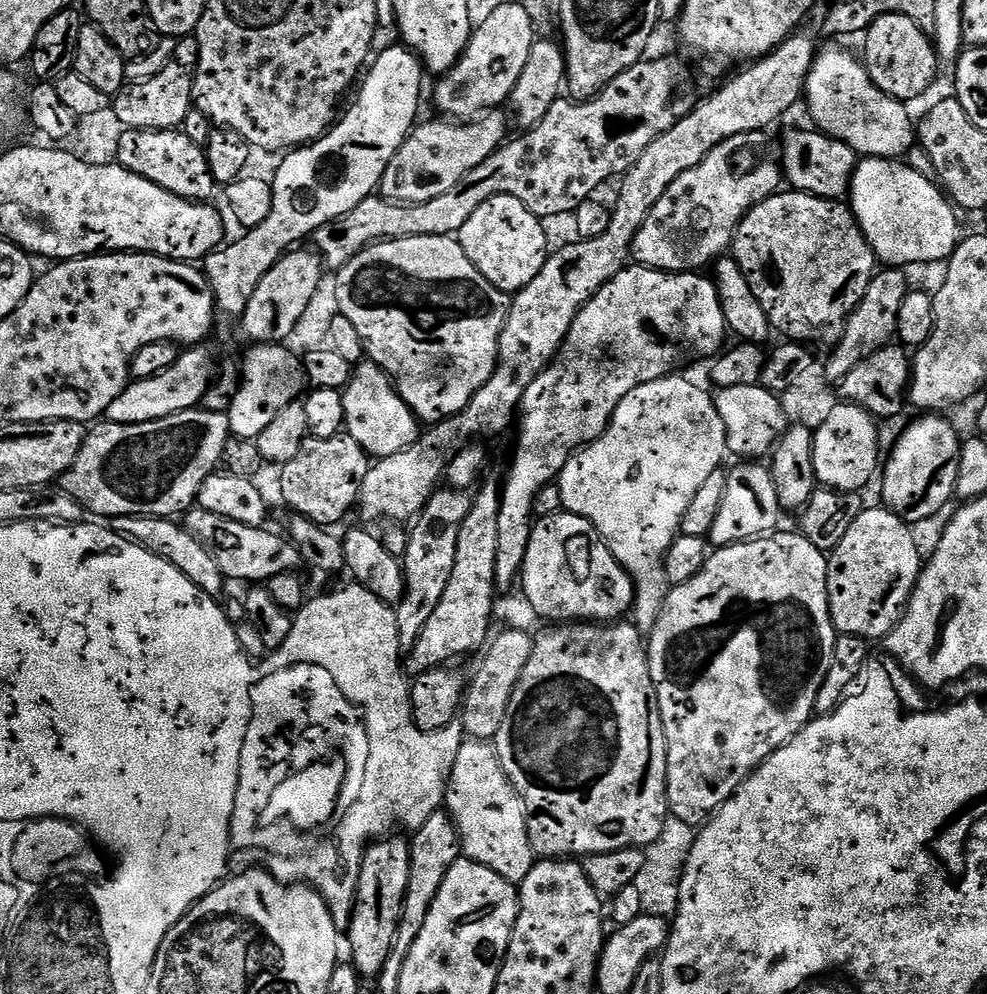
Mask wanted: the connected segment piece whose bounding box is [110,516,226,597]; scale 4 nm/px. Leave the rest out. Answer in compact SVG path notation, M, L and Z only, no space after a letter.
M114 516L111 517L110 526L135 544L150 549L155 556L161 556L163 560L171 562L175 568L182 570L182 574L186 574L186 578L190 578L190 582L203 588L208 595L221 595L220 591L223 590L224 584L226 585L226 577L220 571L211 547L199 540L193 532L189 532L183 523L166 516Z

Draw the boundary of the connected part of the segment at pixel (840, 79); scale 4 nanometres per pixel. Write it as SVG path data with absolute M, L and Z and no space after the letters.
M821 47L817 51L816 61L804 84L811 123L827 136L850 145L857 157L879 156L892 160L907 157L918 140L907 103L885 94L876 85L865 61L857 53L856 56L844 48Z

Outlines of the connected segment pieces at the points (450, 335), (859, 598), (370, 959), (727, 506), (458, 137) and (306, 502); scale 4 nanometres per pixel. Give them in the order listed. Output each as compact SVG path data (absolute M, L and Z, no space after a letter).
M419 236L418 238L398 238L397 240L381 240L378 244L372 244L364 248L349 262L346 267L339 269L336 280L336 304L339 315L350 318L354 327L364 343L364 351L371 363L379 366L383 372L395 378L394 383L400 397L407 401L416 419L425 425L440 424L443 420L449 420L454 414L458 414L490 382L490 378L496 369L496 360L500 357L500 335L508 321L510 307L509 293L498 290L486 278L482 278L480 271L466 258L466 250L462 250L459 239L452 236Z
M865 507L864 512L854 518L854 526L850 526L846 538L842 538L842 542L838 542L836 549L828 556L828 597L837 633L860 636L869 642L883 641L903 620L904 610L922 571L922 557L914 544L914 534L908 521L895 516L887 507L879 507Z
M396 834L369 844L368 851L364 854L358 878L356 905L346 929L347 943L348 940L352 943L350 960L361 977L379 977L380 971L386 966L386 960L390 958L398 934L400 916L403 914L404 899L412 882L412 853L409 841L407 844L400 834Z
M740 462L736 469L728 472L726 494L722 506L707 539L713 549L740 544L743 540L754 540L775 533L781 527L782 509L778 490L774 486L771 467L764 462Z
M489 110L471 122L440 118L444 120L417 123L406 142L402 142L398 154L390 158L390 166L386 166L386 174L382 174L379 195L395 200L397 204L421 204L430 202L430 198L439 198L446 190L454 190L470 170L482 166L482 162L509 139L508 120L502 113Z
M312 436L304 441L296 457L279 469L280 492L295 513L310 518L316 524L336 526L332 524L338 523L351 508L357 507L369 467L368 451L358 446L352 436Z

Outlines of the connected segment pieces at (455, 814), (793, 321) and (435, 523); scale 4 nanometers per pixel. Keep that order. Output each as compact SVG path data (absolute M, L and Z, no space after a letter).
M465 739L448 780L446 808L456 822L458 844L467 859L513 882L524 880L530 874L538 857L530 846L526 806L489 741Z
M781 190L776 195L766 198L761 204L756 204L744 216L744 221L738 226L736 236L732 239L731 255L736 257L738 266L742 266L742 274L750 282L750 288L754 290L754 296L762 306L762 310L768 316L768 323L772 325L777 333L785 332L787 339L792 342L812 342L824 332L824 340L828 346L835 346L840 341L840 336L844 332L844 325L851 318L856 307L866 298L866 292L872 281L872 277L878 271L878 259L876 252L868 245L851 207L840 200L827 200L821 196L812 196L808 192L797 192L795 190Z
M450 486L443 488L433 492L426 506L415 519L416 526L409 533L407 550L402 557L405 594L397 605L396 617L398 618L399 644L401 651L404 652L410 652L417 644L422 630L446 592L446 586L449 585L450 575L454 570L459 531L472 505L472 496L467 491L455 491Z

